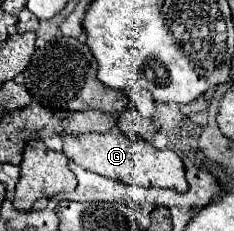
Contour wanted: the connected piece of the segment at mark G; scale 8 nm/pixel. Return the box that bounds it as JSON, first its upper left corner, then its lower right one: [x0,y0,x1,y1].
[63,133,189,193]

